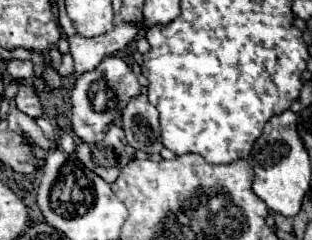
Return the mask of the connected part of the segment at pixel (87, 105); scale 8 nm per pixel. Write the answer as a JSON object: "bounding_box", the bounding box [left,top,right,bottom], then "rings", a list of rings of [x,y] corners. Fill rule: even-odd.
{"bounding_box":[70,56,140,142],"rings":[[[108,56],[92,72],[82,74],[70,94],[72,98],[72,130],[82,142],[100,142],[112,122],[118,122],[126,102],[140,94],[140,84],[132,68],[118,56]]]}

